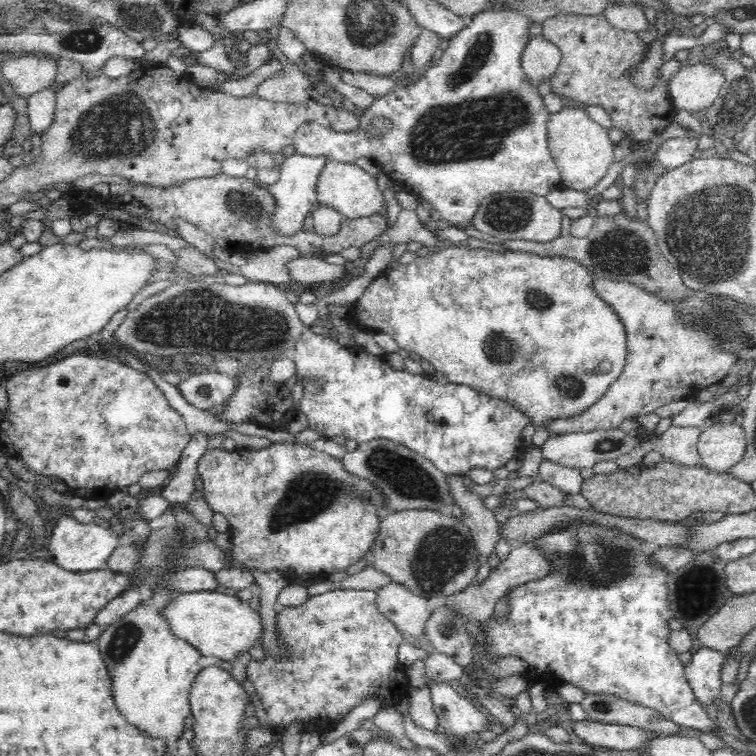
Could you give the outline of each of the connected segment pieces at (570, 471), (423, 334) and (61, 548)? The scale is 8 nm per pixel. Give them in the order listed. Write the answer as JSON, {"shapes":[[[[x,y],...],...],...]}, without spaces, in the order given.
{"shapes":[[[[542,460],[539,466],[539,472],[533,482],[547,482],[565,492],[565,494],[580,493],[580,486],[582,486],[583,476],[579,469],[568,468],[567,466],[560,466],[554,464],[551,460]]],[[[466,245],[447,247],[436,250],[428,256],[415,258],[414,262],[406,266],[399,265],[390,272],[383,271],[374,278],[368,288],[355,302],[355,308],[345,316],[357,326],[364,326],[373,333],[386,333],[392,337],[407,352],[420,354],[435,366],[437,376],[452,384],[465,384],[478,392],[490,397],[502,399],[518,409],[528,417],[529,422],[536,428],[556,419],[576,417],[590,409],[598,400],[601,400],[610,384],[614,382],[624,370],[627,357],[626,329],[614,309],[606,305],[594,291],[594,277],[588,268],[580,263],[564,258],[563,256],[536,256],[529,252],[510,250],[505,252],[490,251],[489,249],[472,249]]],[[[63,515],[55,524],[45,544],[45,556],[64,570],[86,572],[106,567],[109,556],[124,542],[116,528],[96,524],[84,524],[72,516]]]]}

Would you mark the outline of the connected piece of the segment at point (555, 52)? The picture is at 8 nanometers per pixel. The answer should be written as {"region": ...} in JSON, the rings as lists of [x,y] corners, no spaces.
{"region":[[[541,34],[531,37],[522,53],[521,65],[526,79],[538,86],[551,79],[561,63],[562,53]]]}

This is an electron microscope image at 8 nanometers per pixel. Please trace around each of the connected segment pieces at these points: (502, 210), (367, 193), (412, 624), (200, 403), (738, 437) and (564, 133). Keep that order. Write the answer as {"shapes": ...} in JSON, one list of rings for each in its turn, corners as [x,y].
{"shapes":[[[[524,191],[522,193],[492,194],[482,200],[478,212],[474,214],[471,227],[496,236],[501,240],[526,240],[545,243],[558,238],[563,212],[550,205],[545,196]]],[[[335,160],[328,161],[324,165],[318,177],[316,196],[319,205],[333,208],[343,214],[345,218],[360,218],[384,213],[386,206],[384,195],[378,189],[374,176],[355,165],[355,163],[348,164]]],[[[397,582],[376,590],[376,606],[395,627],[408,636],[419,637],[431,615],[428,601]]],[[[213,370],[191,372],[177,384],[188,404],[200,410],[226,404],[235,391],[237,379]]],[[[733,422],[704,427],[697,441],[704,466],[720,473],[742,460],[747,445],[742,425]]],[[[564,106],[560,112],[550,114],[547,129],[548,148],[558,165],[563,187],[586,191],[606,176],[606,171],[614,163],[615,144],[608,138],[608,129],[590,119],[584,106]]]]}

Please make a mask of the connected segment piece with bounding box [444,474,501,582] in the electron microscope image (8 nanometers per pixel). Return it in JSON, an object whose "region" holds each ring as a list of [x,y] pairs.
{"region":[[[444,474],[448,479],[450,494],[454,497],[454,504],[458,504],[463,510],[462,521],[470,529],[476,551],[478,551],[478,572],[473,582],[484,582],[492,568],[488,564],[490,554],[496,551],[500,539],[499,525],[494,517],[482,503],[471,485],[462,483],[462,476]]]}

